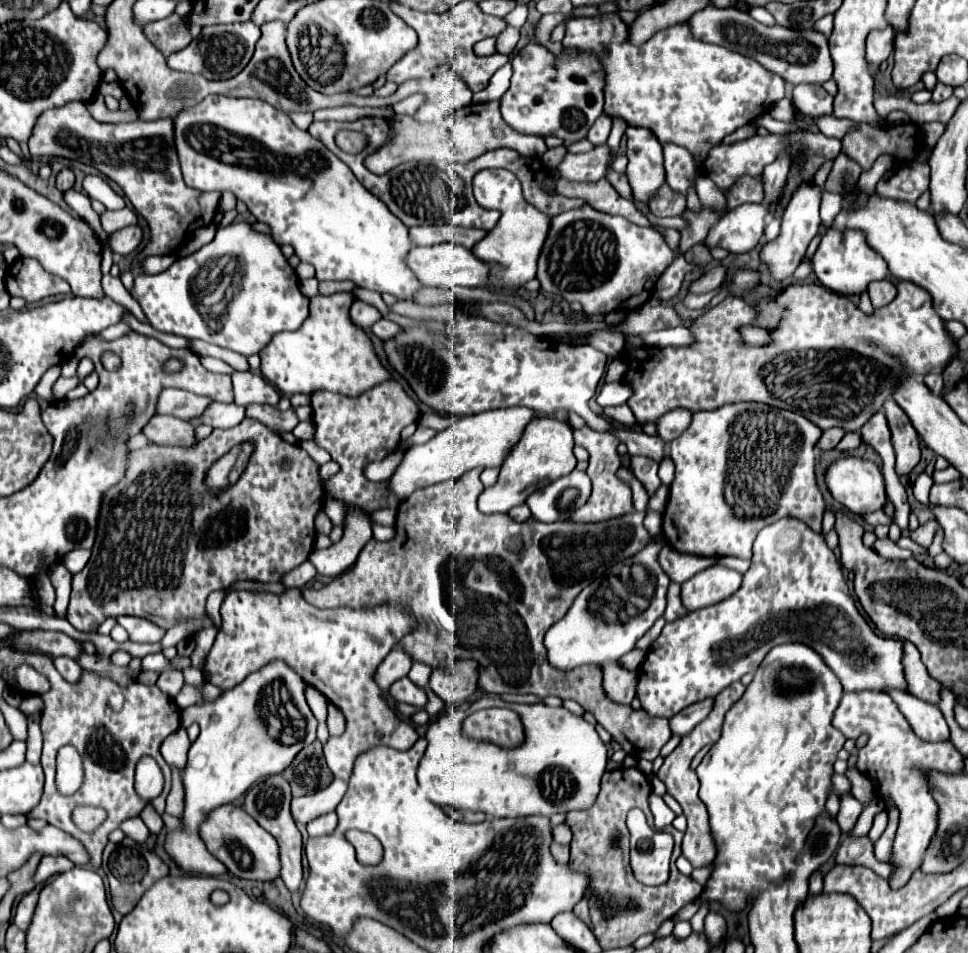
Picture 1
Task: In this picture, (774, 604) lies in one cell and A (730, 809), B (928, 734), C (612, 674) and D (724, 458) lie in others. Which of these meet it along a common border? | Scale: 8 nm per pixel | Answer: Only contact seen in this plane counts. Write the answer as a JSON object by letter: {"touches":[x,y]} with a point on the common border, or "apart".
{"A":{"touches":[812,649]},"B":{"touches":[898,689]},"C":{"touches":[637,683]},"D":{"touches":[780,519]}}

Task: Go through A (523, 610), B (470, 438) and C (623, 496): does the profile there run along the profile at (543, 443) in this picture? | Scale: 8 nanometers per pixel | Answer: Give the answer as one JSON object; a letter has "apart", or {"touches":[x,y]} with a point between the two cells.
{"A":{"touches":[484,512]},"B":{"touches":[516,442]},"C":{"touches":[572,437]}}

